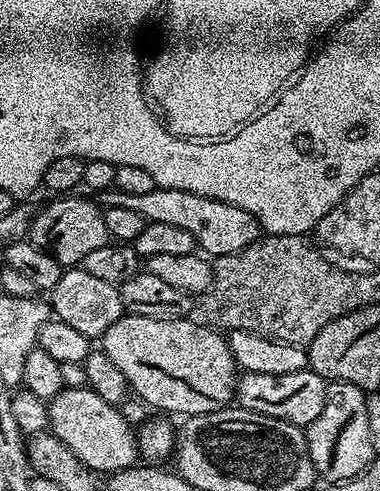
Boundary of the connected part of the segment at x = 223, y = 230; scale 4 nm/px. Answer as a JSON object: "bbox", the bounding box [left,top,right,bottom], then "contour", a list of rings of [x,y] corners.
{"bbox":[106,187,262,258],"contour":[[[156,187],[147,194],[122,194],[112,190],[106,197],[111,206],[126,206],[126,210],[138,210],[145,222],[166,222],[170,226],[187,230],[190,238],[194,238],[197,249],[212,258],[249,248],[262,235],[261,226],[254,214],[246,214],[246,210],[238,206],[230,206],[226,202],[206,198],[202,194],[190,194],[186,190]]]}

